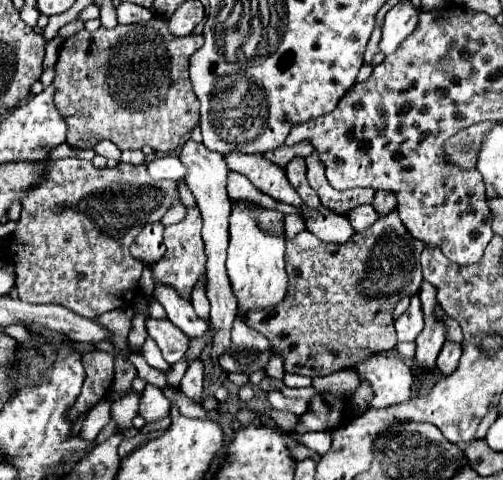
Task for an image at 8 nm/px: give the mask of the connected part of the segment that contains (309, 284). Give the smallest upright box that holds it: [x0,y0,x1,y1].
[244,211,424,377]

